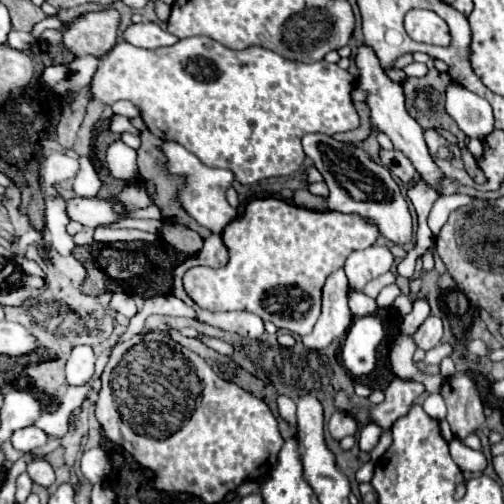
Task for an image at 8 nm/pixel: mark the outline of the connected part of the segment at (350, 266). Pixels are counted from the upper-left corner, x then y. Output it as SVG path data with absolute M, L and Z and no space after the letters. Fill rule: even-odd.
M370 246L360 252L352 252L346 258L344 272L354 290L362 290L370 280L388 272L394 264L394 256L386 246Z

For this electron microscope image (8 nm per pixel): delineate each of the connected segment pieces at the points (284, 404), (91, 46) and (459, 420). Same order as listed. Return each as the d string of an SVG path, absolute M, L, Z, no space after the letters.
M278 396L278 408L284 420L288 420L290 424L296 424L296 404L288 396Z
M102 8L98 12L86 12L86 14L74 18L68 26L62 28L62 44L74 56L92 54L96 58L102 58L116 44L118 26L120 26L120 14L114 8Z
M456 374L452 378L446 378L442 384L440 394L446 400L448 406L448 424L456 438L466 438L474 434L484 424L484 412L482 412L482 400L480 392L474 384L474 380L466 374Z

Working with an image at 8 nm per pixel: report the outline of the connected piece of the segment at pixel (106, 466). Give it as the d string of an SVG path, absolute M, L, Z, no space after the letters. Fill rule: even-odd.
M92 448L82 454L80 470L90 480L90 484L96 484L96 482L102 482L110 474L112 462L102 448Z

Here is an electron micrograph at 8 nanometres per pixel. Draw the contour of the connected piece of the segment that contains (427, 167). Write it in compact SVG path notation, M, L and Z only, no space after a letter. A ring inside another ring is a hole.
M362 44L356 48L354 54L354 62L358 68L358 88L362 88L366 92L366 104L370 108L370 116L372 122L378 130L382 130L384 134L388 134L388 138L392 140L394 148L402 150L414 164L414 168L418 170L418 174L434 188L440 190L440 182L442 182L442 172L436 168L436 164L430 160L424 136L422 136L422 128L418 126L418 122L406 112L404 106L404 94L402 94L402 84L394 82L388 72L384 70L384 66L380 64L378 56L374 54L374 50L368 44Z

